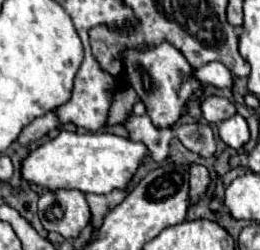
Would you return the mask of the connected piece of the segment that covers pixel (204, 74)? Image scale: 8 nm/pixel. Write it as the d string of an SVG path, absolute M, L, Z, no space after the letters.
M210 62L198 70L194 70L194 76L198 76L198 80L202 84L212 84L216 88L224 88L224 86L232 86L232 74L230 70L220 64L220 62Z

